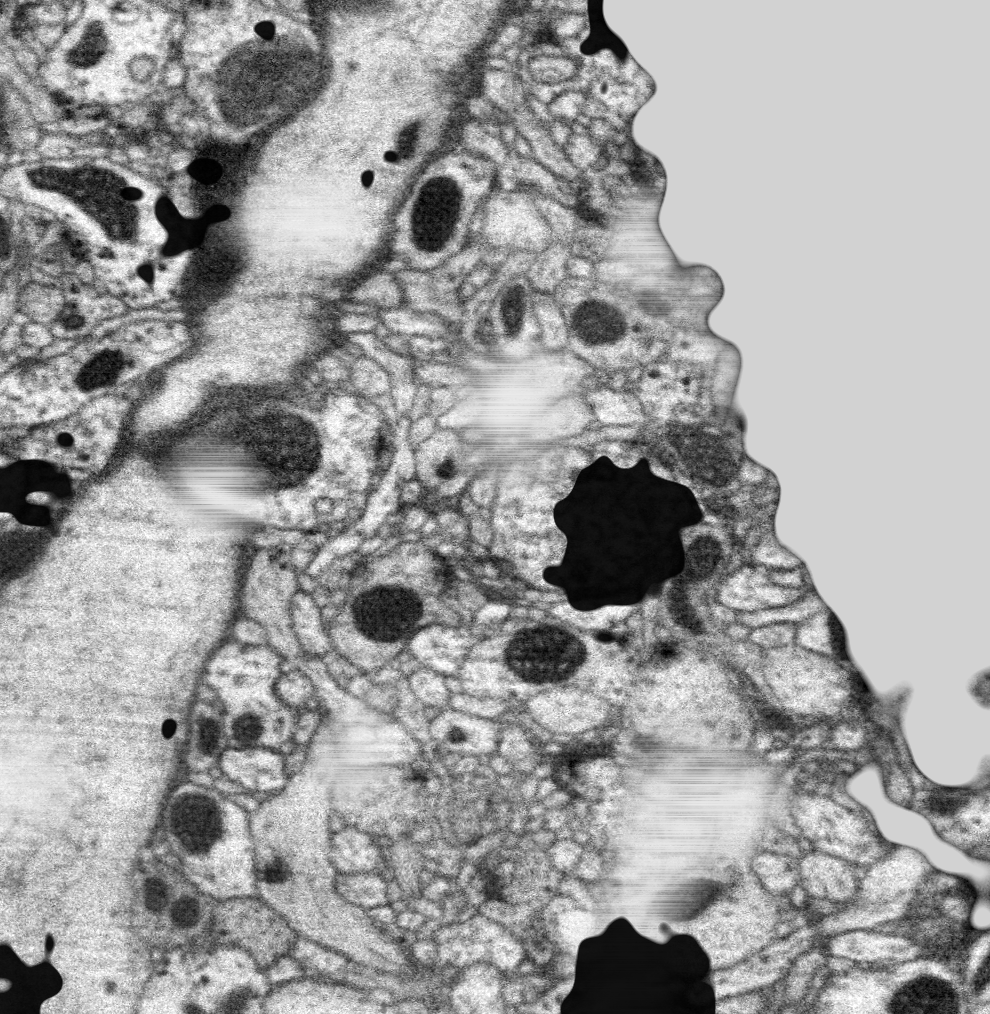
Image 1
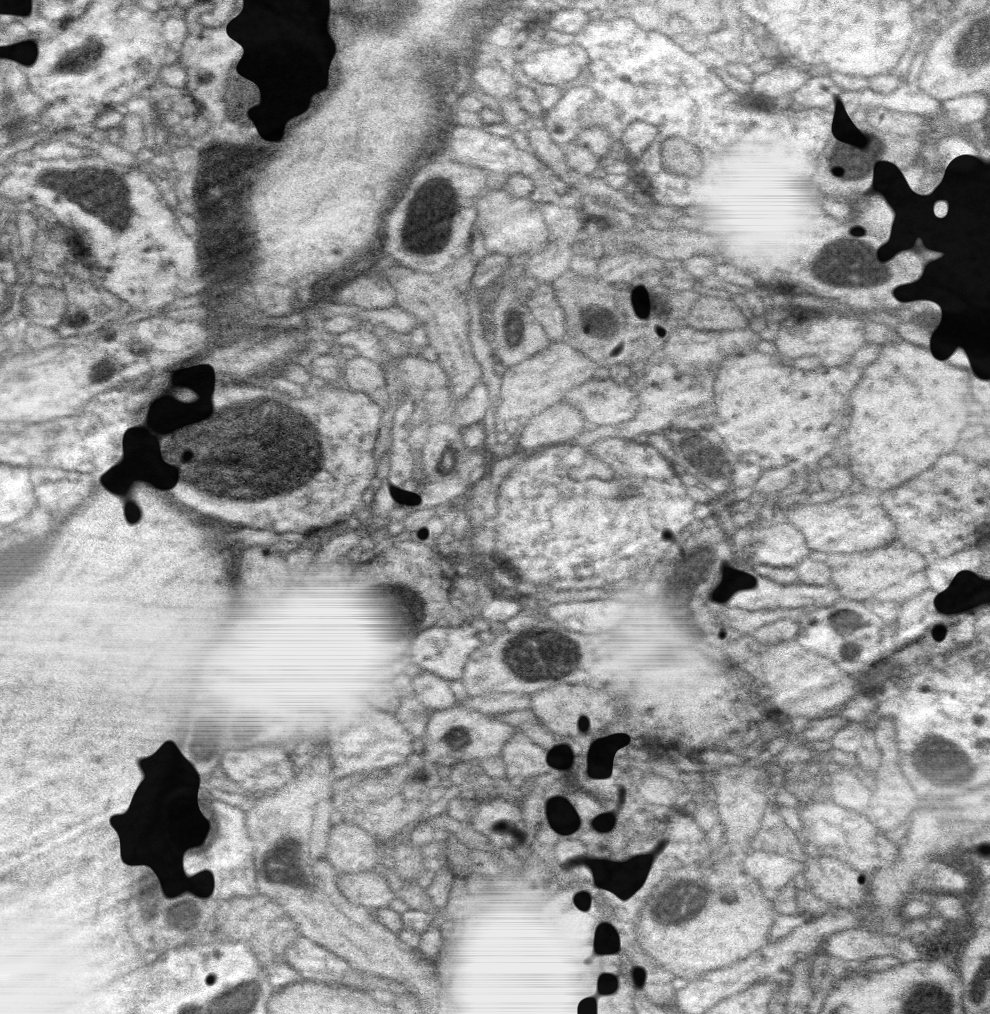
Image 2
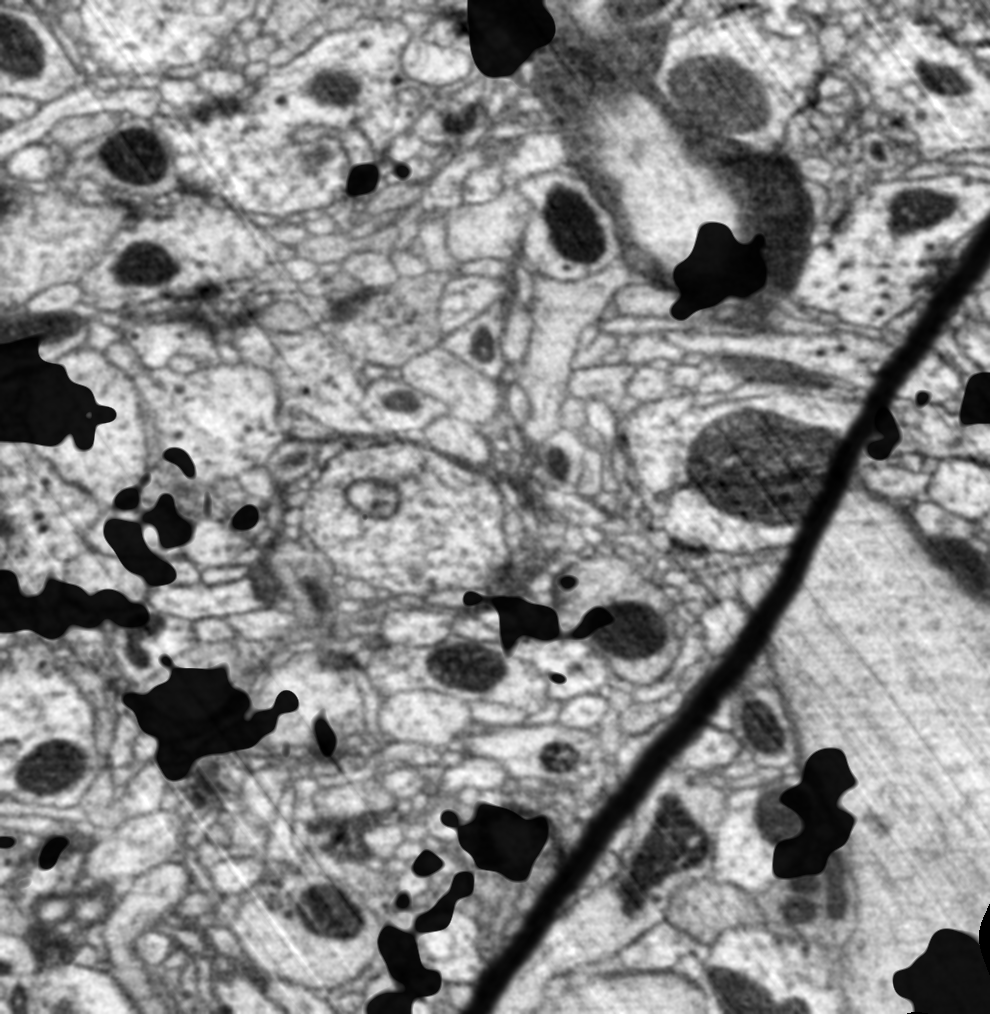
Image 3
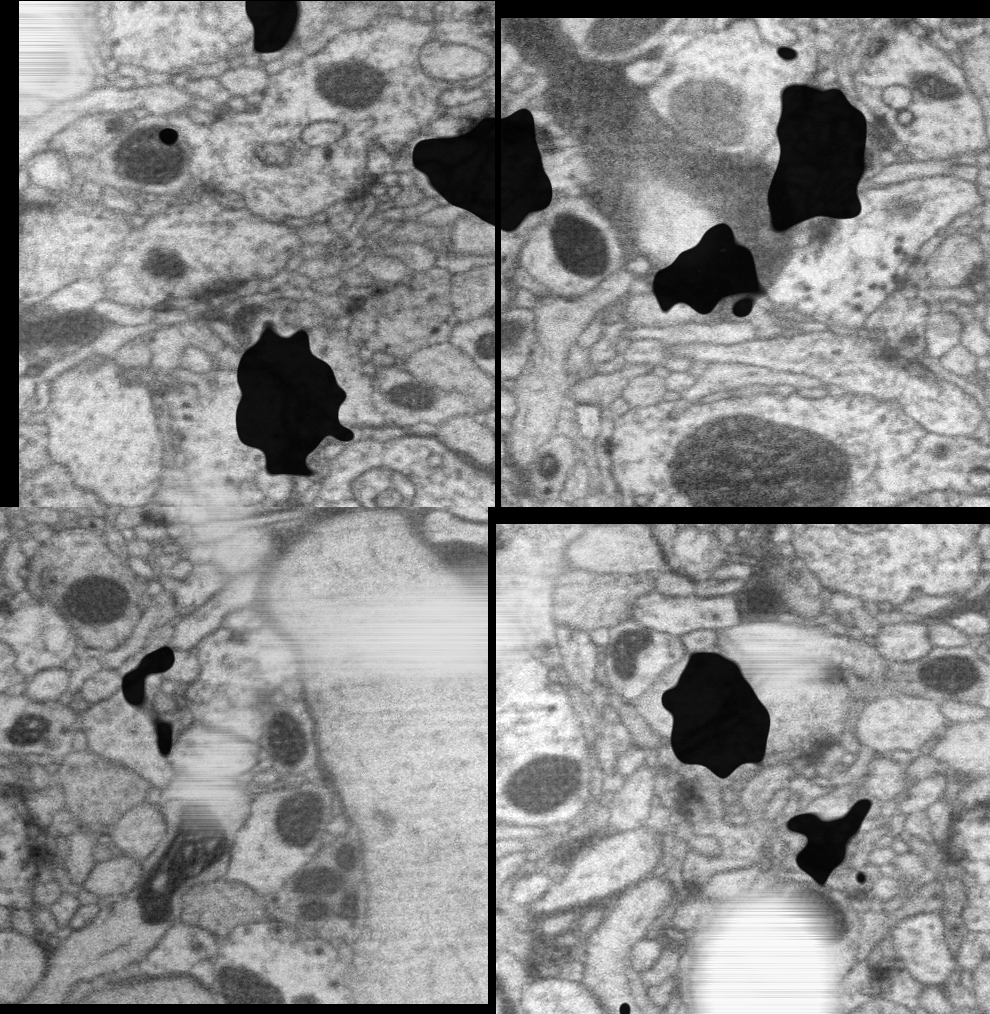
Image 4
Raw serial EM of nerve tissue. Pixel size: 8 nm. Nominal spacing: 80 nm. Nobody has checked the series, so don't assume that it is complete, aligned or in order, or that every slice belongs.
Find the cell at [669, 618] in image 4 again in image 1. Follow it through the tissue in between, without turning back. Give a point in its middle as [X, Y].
[748, 590]

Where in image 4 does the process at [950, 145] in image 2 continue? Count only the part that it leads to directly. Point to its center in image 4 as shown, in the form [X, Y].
[50, 169]

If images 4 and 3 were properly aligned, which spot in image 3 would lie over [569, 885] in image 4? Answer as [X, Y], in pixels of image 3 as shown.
[78, 871]

